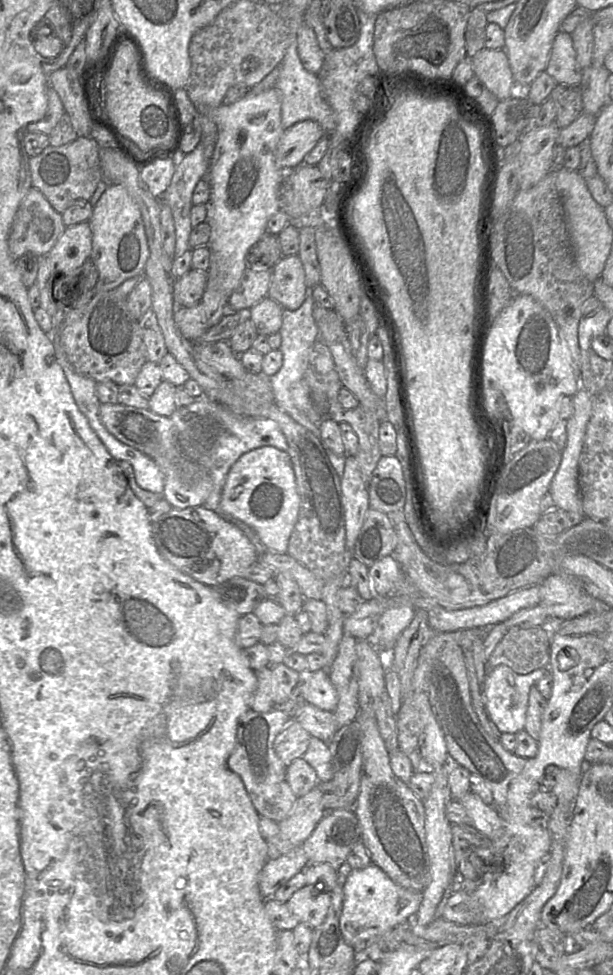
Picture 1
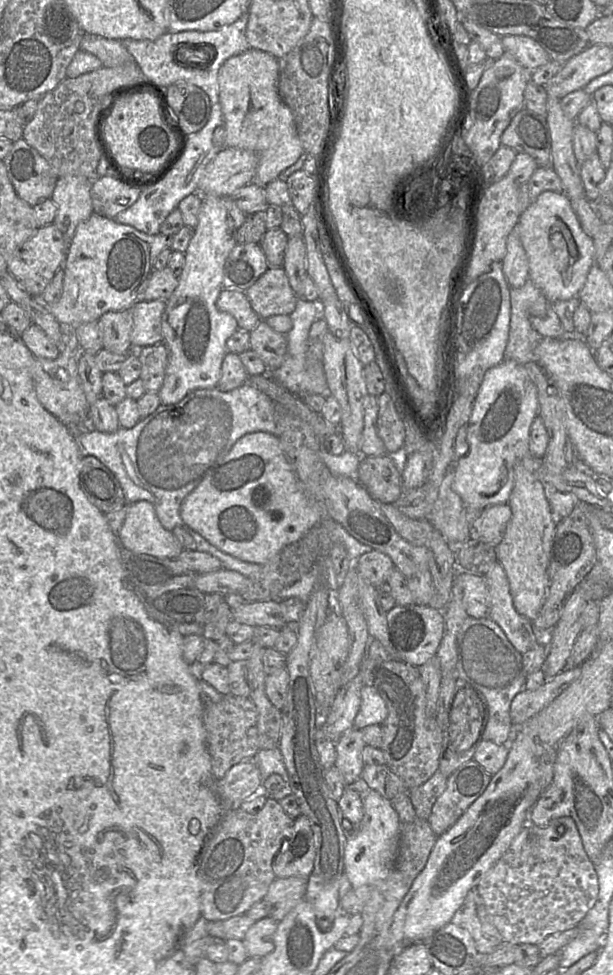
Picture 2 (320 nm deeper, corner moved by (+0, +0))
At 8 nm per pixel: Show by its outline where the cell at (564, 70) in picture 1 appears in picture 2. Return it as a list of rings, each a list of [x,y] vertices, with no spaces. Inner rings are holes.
[[[507,35],[507,36],[502,36],[501,41],[504,51],[512,55],[514,59],[529,72],[529,80],[530,80],[530,73],[532,71],[551,61],[550,56],[542,48],[542,46],[537,41],[528,36]]]

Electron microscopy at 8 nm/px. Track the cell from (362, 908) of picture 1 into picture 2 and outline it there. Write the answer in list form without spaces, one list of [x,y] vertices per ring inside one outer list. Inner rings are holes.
[[[362,790],[364,815],[359,830],[350,834],[344,850],[344,873],[352,887],[369,886],[388,876],[399,850],[401,821],[390,800],[374,790]]]

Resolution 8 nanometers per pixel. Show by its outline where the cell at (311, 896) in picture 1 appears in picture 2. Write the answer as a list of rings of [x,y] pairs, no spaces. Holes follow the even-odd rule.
[[[264,917],[247,930],[242,941],[249,958],[263,957],[274,950],[273,938],[278,922],[272,917]]]

